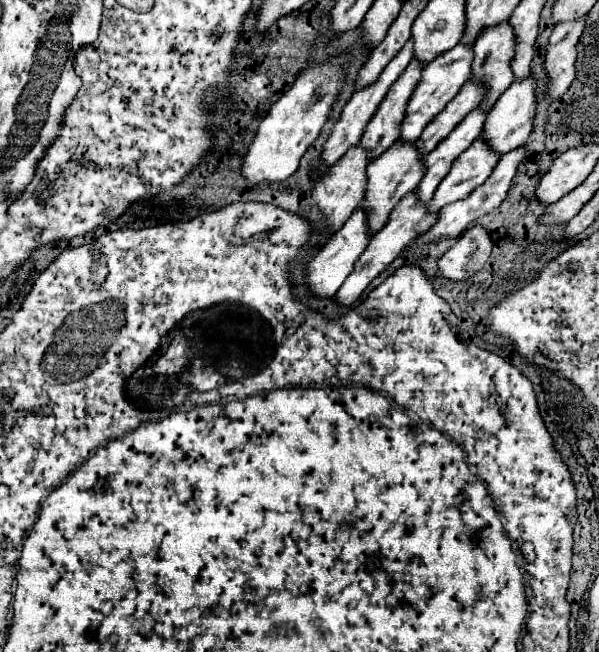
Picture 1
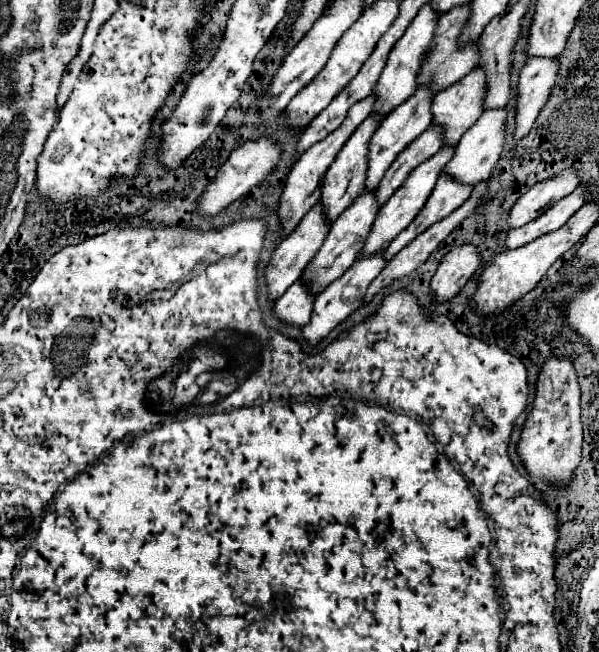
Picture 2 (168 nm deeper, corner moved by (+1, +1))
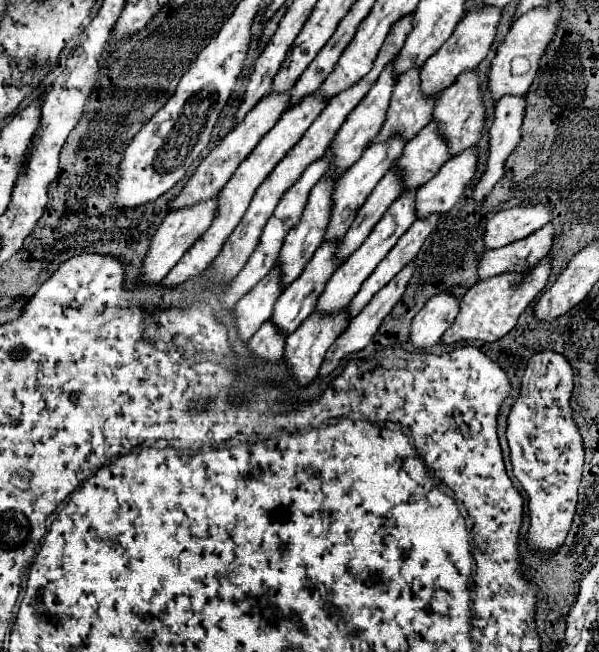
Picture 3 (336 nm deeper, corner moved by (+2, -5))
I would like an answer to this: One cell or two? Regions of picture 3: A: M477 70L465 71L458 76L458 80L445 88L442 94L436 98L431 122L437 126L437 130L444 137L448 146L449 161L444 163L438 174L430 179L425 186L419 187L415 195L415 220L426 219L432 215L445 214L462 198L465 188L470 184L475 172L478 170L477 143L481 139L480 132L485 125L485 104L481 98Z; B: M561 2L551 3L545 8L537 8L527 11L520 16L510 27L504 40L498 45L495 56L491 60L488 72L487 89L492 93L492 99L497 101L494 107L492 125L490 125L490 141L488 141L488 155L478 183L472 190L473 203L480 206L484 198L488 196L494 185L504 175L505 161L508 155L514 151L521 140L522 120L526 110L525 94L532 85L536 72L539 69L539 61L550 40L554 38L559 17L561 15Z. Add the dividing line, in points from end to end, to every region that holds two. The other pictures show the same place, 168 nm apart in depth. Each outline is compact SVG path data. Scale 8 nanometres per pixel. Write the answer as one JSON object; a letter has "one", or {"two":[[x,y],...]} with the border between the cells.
{"A":{"two":[[476,146],[469,146],[449,158]]},"B":{"two":[[524,96],[503,95],[497,101]]}}

